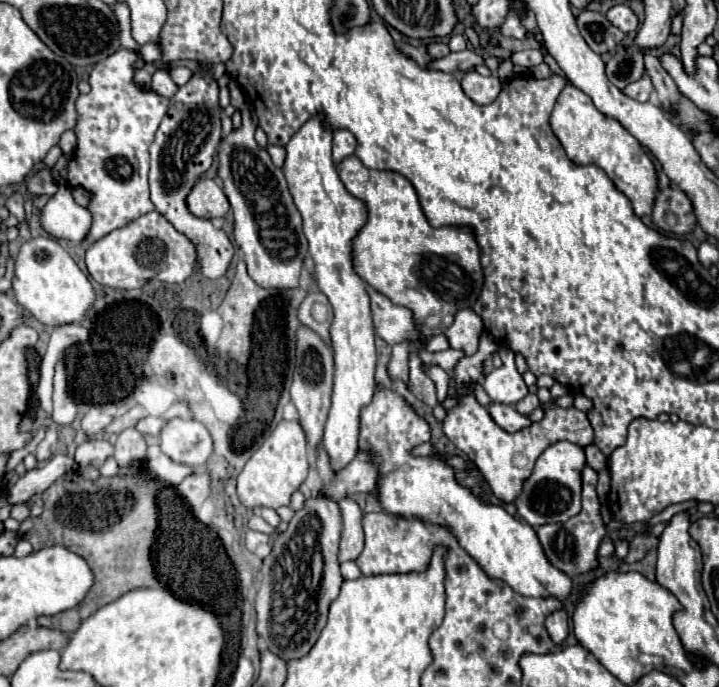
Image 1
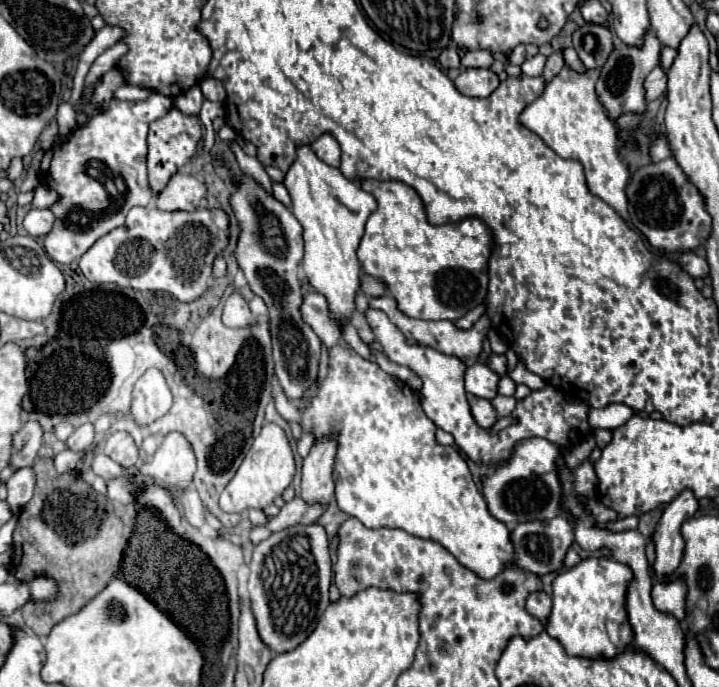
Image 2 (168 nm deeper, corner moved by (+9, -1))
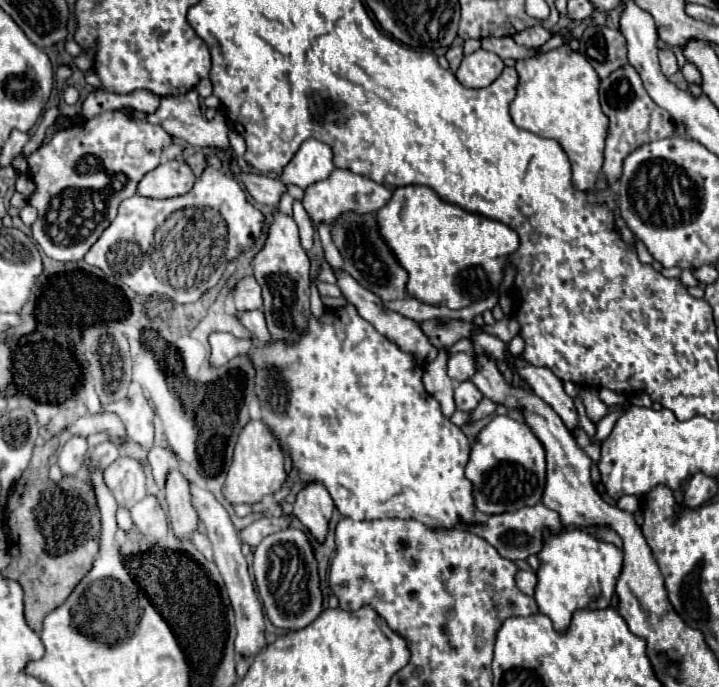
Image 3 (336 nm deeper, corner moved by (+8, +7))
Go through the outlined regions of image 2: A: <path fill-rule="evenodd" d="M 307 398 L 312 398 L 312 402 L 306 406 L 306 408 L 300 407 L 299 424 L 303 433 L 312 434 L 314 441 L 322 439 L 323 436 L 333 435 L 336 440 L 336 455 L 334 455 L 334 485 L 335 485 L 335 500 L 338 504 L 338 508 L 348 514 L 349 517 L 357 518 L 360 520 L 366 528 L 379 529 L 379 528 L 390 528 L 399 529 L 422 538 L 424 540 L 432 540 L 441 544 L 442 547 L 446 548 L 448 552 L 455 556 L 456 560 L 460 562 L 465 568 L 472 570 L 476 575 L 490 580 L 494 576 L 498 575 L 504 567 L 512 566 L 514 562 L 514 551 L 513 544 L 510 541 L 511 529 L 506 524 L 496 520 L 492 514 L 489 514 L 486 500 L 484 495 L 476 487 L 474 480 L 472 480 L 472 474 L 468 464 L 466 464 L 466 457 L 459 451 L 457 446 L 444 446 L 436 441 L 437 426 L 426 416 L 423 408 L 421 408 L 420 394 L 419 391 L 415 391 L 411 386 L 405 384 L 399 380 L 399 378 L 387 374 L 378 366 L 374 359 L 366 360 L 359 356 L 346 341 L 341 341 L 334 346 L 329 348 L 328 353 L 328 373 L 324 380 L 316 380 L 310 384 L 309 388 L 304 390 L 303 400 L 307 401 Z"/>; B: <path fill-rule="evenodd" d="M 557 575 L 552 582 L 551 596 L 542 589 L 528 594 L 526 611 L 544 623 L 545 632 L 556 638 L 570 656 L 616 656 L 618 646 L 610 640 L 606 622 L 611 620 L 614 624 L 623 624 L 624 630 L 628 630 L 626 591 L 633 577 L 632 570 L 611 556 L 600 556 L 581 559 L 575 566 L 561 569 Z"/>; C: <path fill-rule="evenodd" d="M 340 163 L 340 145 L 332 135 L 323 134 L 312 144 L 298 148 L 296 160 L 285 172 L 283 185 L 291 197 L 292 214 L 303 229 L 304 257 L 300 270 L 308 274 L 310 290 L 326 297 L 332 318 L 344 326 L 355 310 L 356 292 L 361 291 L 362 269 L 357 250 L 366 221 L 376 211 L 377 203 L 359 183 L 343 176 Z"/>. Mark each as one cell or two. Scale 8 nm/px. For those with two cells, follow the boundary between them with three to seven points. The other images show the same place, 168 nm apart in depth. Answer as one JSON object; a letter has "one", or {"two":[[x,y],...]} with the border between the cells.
{"A":"one","B":{"two":[[551,596],[551,609],[545,625]]},"C":{"two":[[309,145],[325,163],[338,169]]}}

